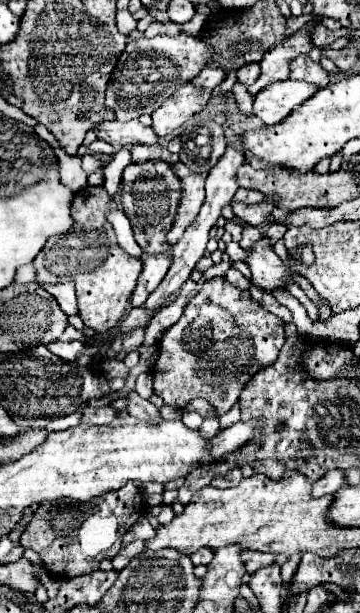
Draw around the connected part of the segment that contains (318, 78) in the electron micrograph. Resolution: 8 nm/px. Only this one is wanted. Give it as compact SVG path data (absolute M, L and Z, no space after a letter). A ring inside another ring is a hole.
M300 55L300 57L294 59L290 79L310 81L310 83L314 83L318 89L324 89L324 87L330 83L328 73L326 73L318 63L314 63L310 57L306 57L306 55Z

